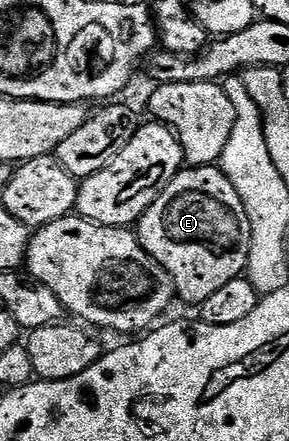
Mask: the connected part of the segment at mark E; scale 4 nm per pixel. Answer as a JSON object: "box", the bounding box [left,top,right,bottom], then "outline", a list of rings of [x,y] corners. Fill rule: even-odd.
{"box":[135,166,251,306],"outline":[[[217,166],[182,168],[176,178],[162,190],[159,198],[141,215],[135,231],[147,254],[151,254],[151,258],[155,258],[155,262],[159,262],[159,266],[171,274],[176,295],[180,299],[182,296],[193,306],[207,302],[207,298],[227,286],[227,282],[244,277],[249,267],[251,222],[235,186],[231,186],[231,182]]]}

